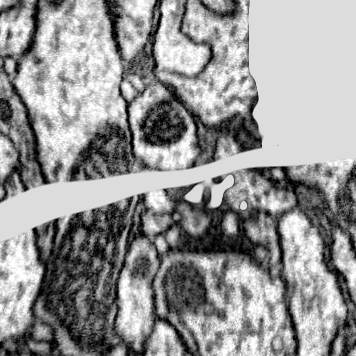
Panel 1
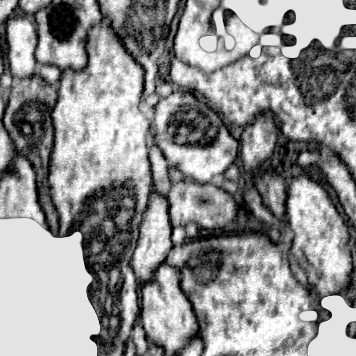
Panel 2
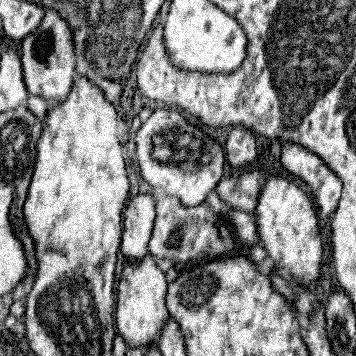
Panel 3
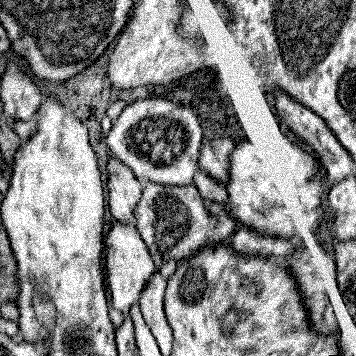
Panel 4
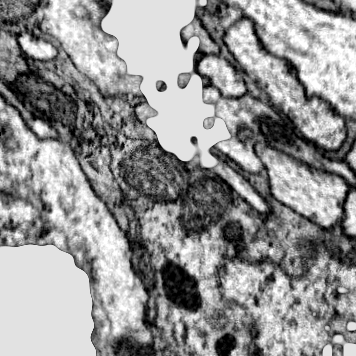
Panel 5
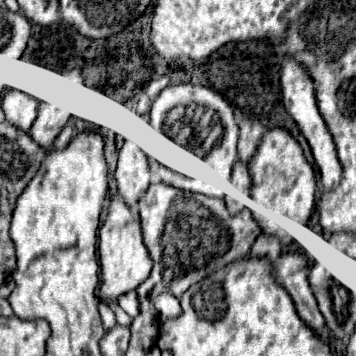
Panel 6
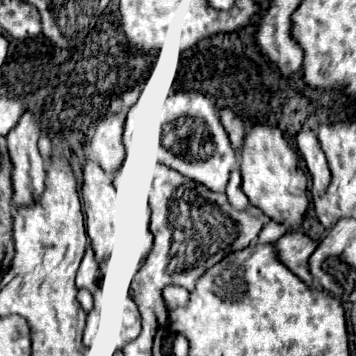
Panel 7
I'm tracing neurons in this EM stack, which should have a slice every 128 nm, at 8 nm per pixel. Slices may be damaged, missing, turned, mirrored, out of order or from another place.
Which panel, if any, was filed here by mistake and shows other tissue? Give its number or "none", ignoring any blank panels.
5

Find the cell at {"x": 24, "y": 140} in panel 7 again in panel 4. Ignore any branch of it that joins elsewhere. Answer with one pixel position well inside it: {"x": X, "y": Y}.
{"x": 21, "y": 98}

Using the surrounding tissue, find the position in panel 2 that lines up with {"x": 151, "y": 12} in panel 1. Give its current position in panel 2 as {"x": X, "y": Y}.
{"x": 178, "y": 8}

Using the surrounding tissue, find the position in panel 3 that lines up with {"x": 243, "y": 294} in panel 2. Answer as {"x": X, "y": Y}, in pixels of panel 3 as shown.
{"x": 226, "y": 313}

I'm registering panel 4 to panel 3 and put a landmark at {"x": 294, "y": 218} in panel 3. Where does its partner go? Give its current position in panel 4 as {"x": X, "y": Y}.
{"x": 304, "y": 194}

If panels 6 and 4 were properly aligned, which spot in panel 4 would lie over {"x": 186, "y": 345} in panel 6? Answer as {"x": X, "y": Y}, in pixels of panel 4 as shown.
{"x": 177, "y": 329}

